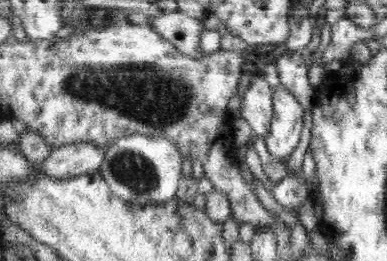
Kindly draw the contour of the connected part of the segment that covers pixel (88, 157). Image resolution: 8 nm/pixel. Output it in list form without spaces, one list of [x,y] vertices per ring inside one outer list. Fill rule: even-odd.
[[[91,143],[53,147],[49,157],[41,163],[37,172],[43,172],[55,179],[94,174],[100,171],[105,154],[105,148],[99,148]]]

